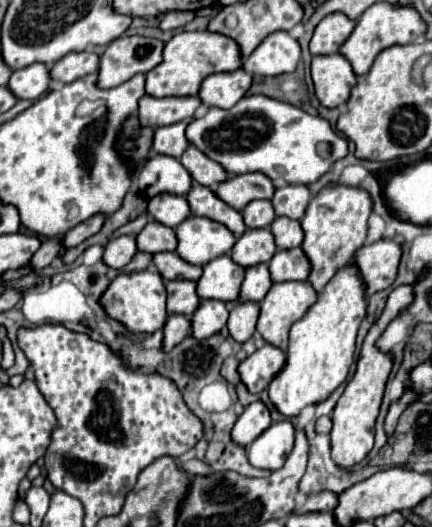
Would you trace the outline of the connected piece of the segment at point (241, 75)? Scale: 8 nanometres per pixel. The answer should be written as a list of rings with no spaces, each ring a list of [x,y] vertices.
[[[243,68],[235,72],[223,72],[223,74],[211,74],[203,80],[199,98],[207,106],[217,108],[231,108],[239,98],[243,98],[253,82],[253,76],[247,74]]]

